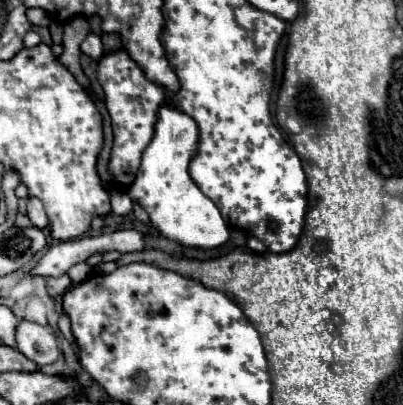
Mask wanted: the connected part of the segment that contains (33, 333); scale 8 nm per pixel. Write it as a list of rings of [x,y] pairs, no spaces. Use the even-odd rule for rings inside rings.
[[[22,320],[16,328],[16,348],[36,362],[38,366],[52,364],[60,358],[60,348],[56,338],[48,332],[48,328],[34,324],[30,320]]]

